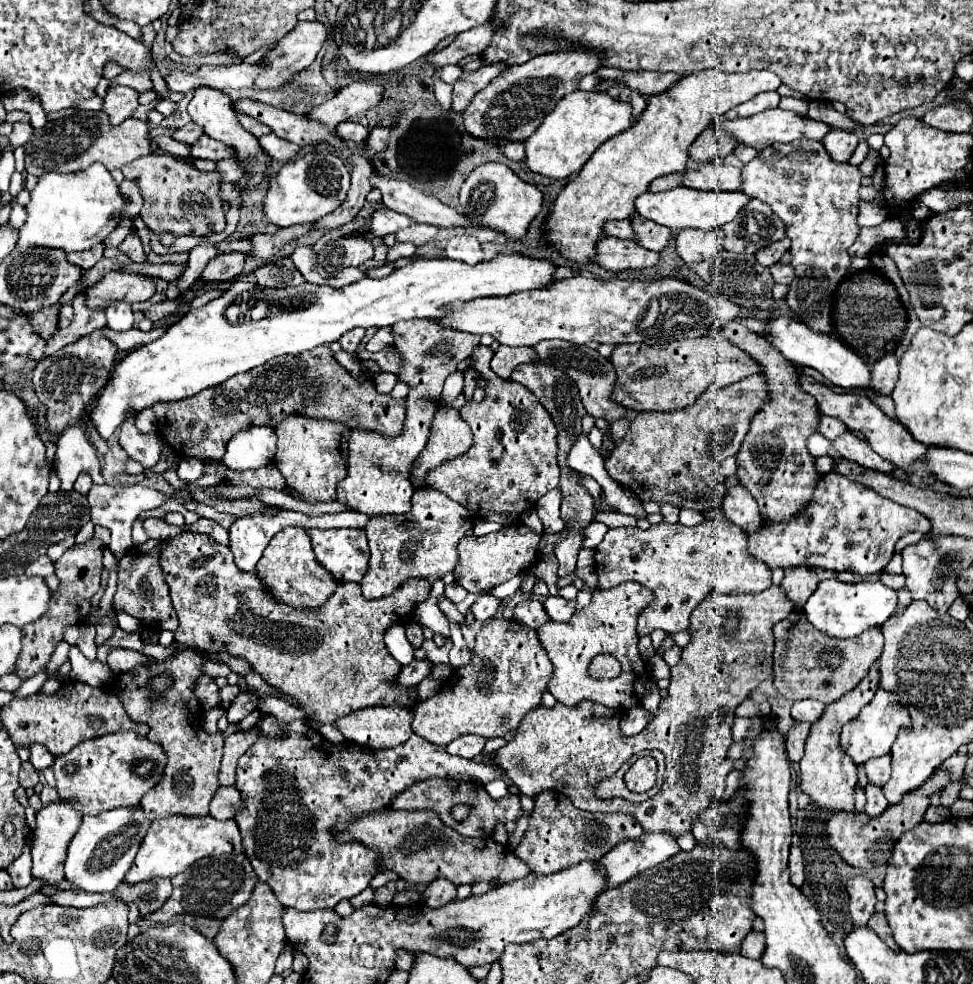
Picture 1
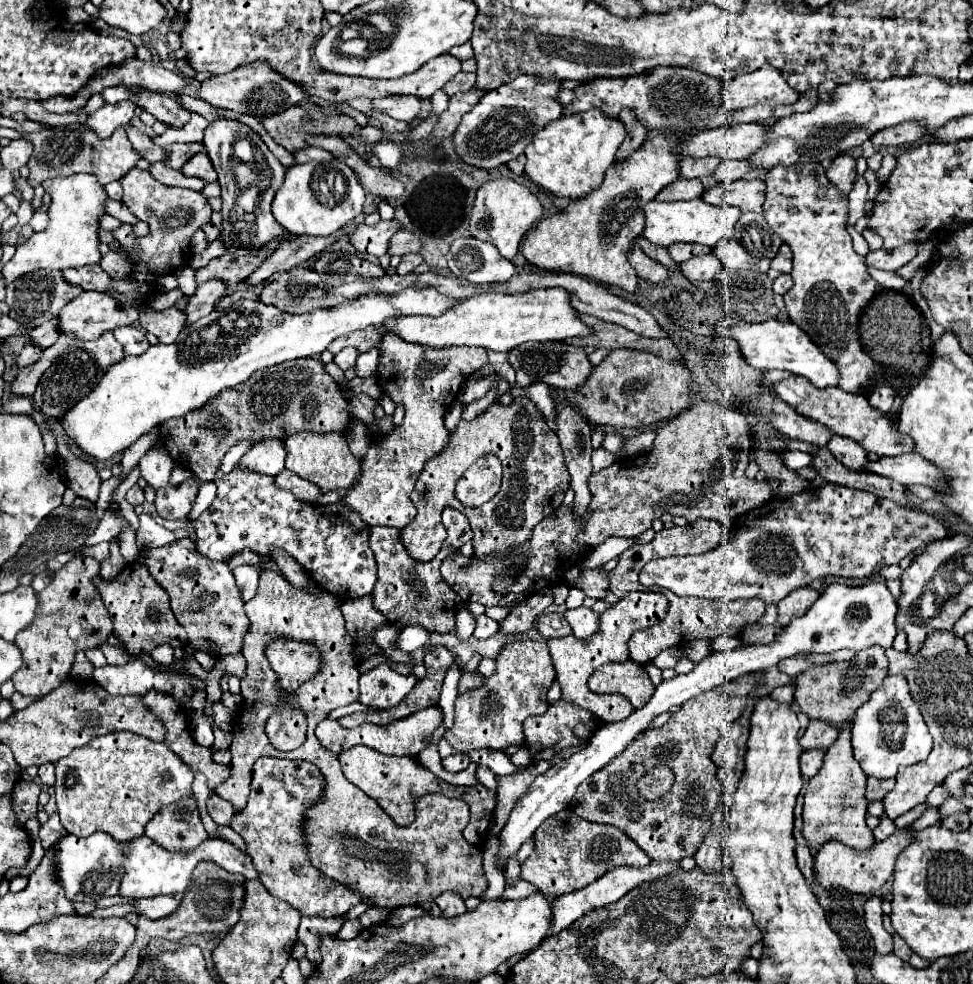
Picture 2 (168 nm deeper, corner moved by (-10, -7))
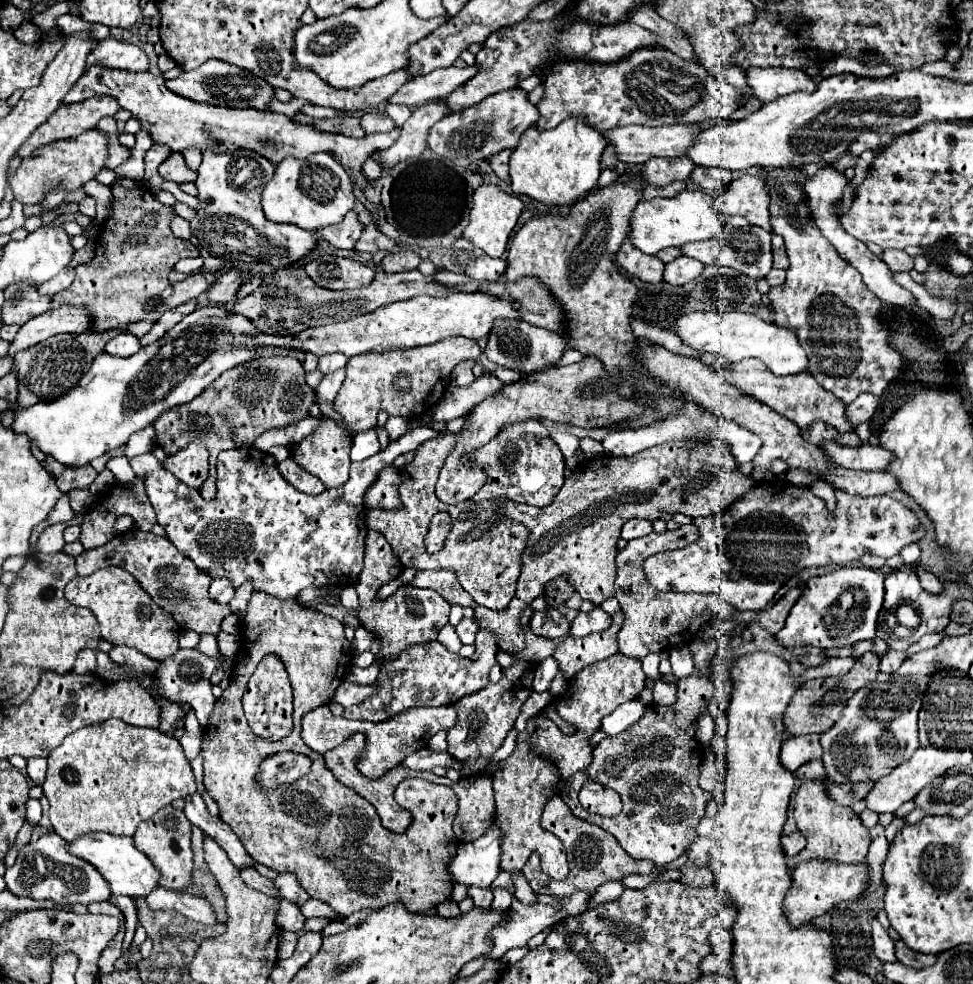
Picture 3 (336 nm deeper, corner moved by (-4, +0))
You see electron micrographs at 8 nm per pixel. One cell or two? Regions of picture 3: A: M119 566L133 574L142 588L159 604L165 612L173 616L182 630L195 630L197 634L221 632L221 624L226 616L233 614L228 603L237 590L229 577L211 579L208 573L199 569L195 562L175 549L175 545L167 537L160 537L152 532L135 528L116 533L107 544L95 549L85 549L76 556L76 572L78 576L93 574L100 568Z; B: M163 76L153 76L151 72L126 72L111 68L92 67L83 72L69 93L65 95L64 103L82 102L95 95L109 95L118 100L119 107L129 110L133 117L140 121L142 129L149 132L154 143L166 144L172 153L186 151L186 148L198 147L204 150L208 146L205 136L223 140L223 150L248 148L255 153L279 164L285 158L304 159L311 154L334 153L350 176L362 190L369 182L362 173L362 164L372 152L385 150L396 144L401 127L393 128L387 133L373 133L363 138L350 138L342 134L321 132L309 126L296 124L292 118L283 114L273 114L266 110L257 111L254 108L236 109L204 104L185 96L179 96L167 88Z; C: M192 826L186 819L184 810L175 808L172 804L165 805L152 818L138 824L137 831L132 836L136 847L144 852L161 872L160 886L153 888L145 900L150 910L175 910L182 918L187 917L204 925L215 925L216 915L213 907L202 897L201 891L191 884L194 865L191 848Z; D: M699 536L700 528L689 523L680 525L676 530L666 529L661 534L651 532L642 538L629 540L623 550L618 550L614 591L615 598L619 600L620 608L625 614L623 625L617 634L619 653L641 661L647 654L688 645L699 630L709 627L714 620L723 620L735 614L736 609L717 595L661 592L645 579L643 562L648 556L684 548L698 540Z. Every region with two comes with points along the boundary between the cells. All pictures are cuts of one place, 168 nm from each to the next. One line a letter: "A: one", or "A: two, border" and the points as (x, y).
A: two, border (213, 579), (208, 588), (208, 594), (218, 602), (227, 604)
B: one
C: two, border (160, 886), (163, 885), (176, 890), (186, 890), (201, 897)
D: one

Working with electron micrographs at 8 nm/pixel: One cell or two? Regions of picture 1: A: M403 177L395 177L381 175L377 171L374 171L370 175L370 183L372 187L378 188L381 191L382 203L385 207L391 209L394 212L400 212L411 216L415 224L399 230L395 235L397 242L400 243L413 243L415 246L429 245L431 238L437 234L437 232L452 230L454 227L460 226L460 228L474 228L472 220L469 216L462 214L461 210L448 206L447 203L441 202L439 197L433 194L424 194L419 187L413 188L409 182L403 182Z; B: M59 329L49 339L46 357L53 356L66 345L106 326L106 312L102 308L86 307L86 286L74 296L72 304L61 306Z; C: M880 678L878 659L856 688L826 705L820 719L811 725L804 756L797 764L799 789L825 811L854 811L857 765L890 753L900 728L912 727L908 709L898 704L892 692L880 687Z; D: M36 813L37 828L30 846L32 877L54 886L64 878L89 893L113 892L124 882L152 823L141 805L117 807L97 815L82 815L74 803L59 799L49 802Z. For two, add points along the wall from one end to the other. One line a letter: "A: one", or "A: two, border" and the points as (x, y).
A: two, border (416, 223), (424, 222), (437, 225), (441, 230)
B: two, border (72, 304), (74, 314), (71, 321), (66, 327), (59, 329)
C: two, border (879, 686), (872, 698), (841, 729), (839, 734), (839, 742), (842, 749), (856, 765)
D: two, border (84, 815), (66, 849), (63, 867), (64, 877)

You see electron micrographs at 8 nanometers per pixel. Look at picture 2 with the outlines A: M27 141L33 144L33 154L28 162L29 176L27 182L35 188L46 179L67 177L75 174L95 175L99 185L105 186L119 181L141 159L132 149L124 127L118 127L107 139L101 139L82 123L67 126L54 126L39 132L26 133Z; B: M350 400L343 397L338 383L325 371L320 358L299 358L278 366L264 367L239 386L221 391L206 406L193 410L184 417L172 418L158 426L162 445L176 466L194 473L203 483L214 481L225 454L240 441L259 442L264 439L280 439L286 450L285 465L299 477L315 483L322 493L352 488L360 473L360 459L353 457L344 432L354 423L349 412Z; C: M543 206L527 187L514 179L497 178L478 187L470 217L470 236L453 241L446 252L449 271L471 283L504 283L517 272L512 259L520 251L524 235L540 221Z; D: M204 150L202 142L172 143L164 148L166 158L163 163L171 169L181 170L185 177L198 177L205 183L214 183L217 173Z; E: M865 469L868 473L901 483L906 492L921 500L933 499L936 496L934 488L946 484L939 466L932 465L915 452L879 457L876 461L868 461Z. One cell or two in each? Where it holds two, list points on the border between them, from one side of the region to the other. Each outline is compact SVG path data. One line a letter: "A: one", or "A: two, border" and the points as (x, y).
A: one
B: two, border (342, 433), (336, 431), (319, 433), (299, 430), (291, 434), (284, 442)
C: two, border (470, 236), (490, 242), (502, 256), (511, 261)
D: two, border (203, 152), (200, 151), (195, 154), (179, 169)
E: two, border (905, 486), (911, 483), (920, 483), (933, 488)

